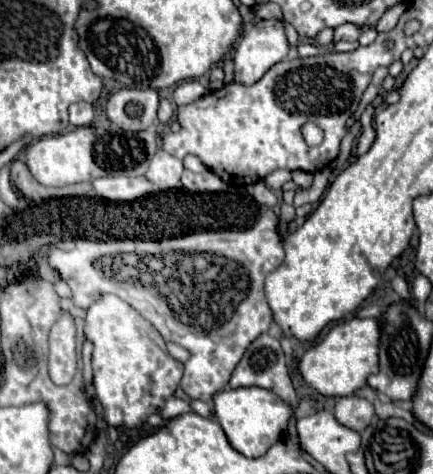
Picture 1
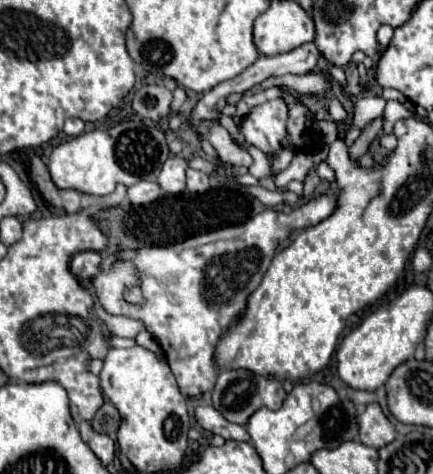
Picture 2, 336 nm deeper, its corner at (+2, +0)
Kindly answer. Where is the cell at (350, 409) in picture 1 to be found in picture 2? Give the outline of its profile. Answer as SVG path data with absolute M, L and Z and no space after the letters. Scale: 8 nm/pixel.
M369 404L359 414L359 440L371 448L383 448L383 444L391 444L395 440L395 426L383 414L379 404Z

